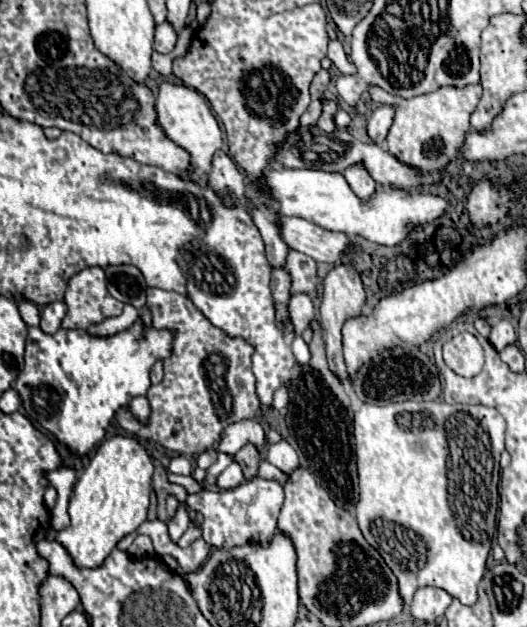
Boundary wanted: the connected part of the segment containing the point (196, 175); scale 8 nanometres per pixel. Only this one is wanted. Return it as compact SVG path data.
M164 81L156 99L156 121L162 127L164 135L190 155L190 167L186 177L192 181L202 181L210 173L214 153L222 149L222 131L210 111L208 101L194 89L188 89L174 81Z

